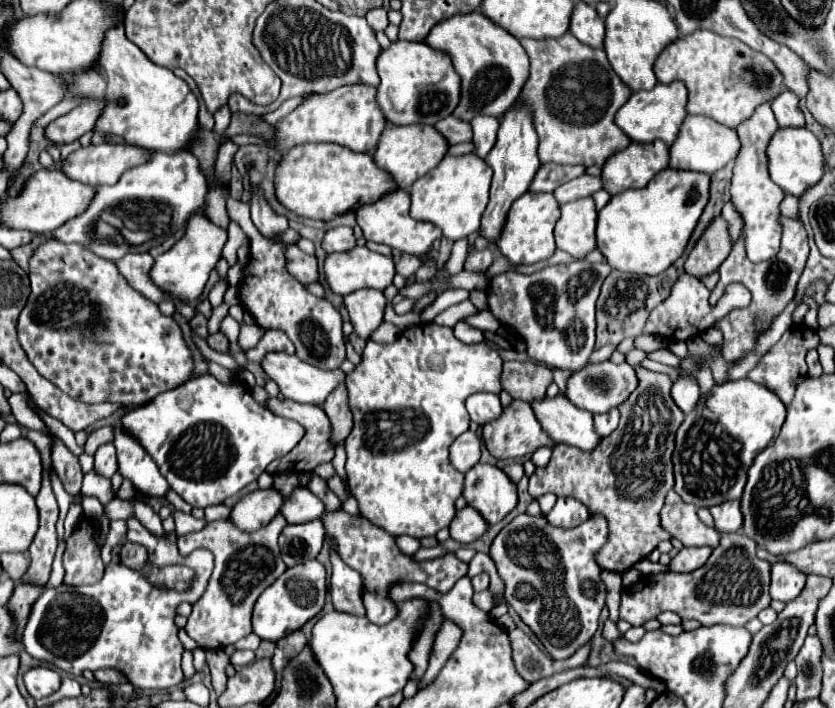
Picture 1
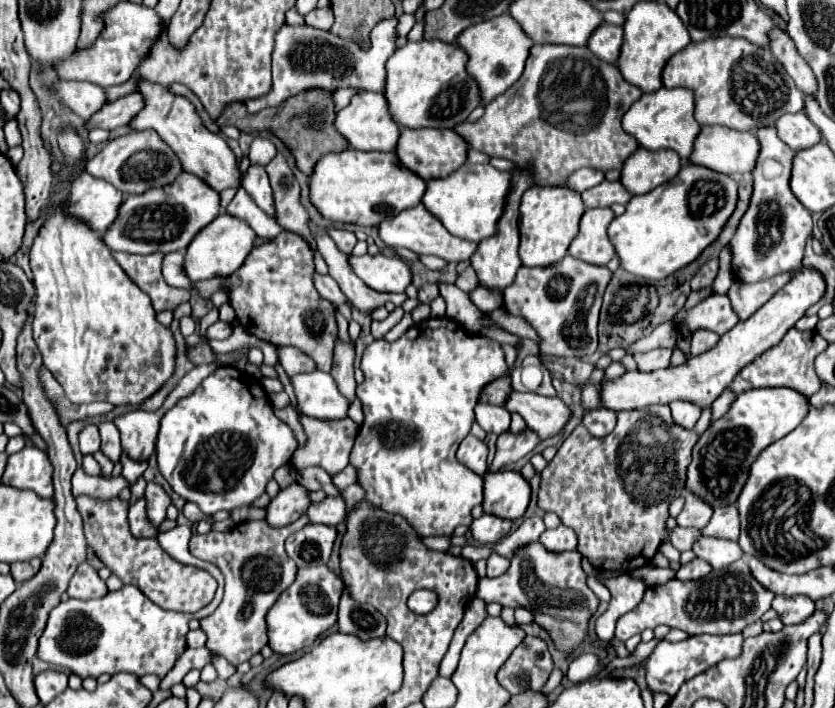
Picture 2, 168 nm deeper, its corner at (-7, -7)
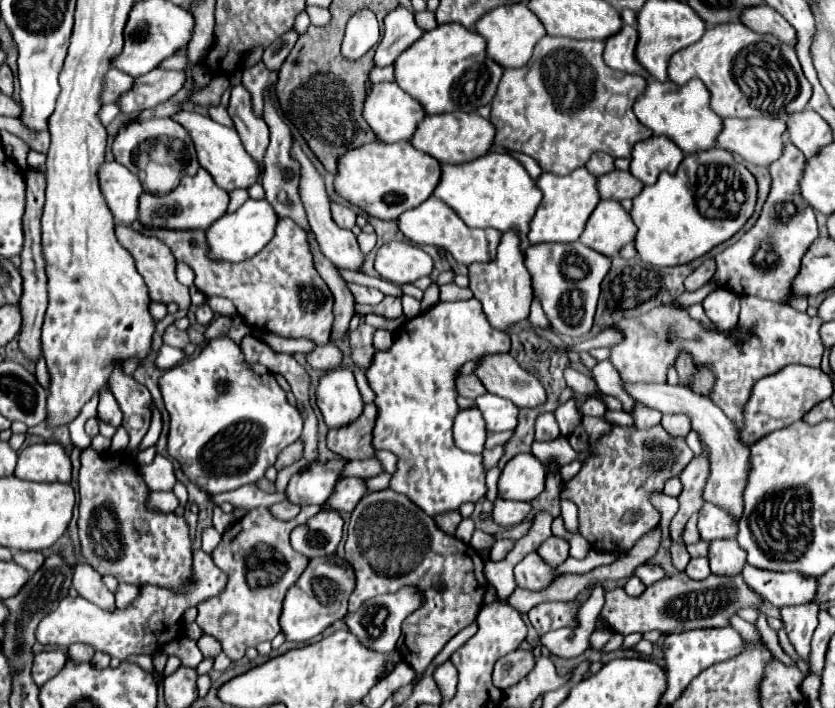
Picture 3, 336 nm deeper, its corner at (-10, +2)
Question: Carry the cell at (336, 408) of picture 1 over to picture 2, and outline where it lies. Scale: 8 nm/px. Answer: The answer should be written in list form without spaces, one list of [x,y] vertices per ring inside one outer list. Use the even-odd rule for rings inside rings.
[[[340,339],[336,341],[334,365],[330,373],[340,389],[340,393],[352,403],[356,399],[356,381],[354,381],[354,345],[346,345]]]

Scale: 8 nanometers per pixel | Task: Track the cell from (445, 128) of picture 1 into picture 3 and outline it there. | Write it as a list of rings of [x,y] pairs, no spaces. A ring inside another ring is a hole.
[[[545,36],[533,56],[527,66],[505,70],[501,78],[491,102],[491,122],[497,128],[495,144],[535,158],[543,172],[569,174],[585,166],[589,156],[599,150],[613,158],[631,158],[633,146],[653,136],[631,110],[635,98],[645,90],[645,80],[637,74],[611,70],[603,62],[601,40]],[[617,94],[629,98],[623,116],[607,112],[609,98]]]

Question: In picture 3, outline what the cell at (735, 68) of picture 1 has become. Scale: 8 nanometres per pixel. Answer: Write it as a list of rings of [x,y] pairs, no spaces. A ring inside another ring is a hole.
[[[741,22],[713,26],[705,32],[705,36],[699,42],[677,52],[669,62],[669,78],[679,86],[687,84],[691,78],[701,78],[711,92],[711,108],[723,118],[727,118],[727,116],[735,116],[735,118],[755,118],[755,116],[787,118],[793,112],[803,112],[809,98],[811,98],[811,84],[803,76],[795,48],[789,44],[781,44],[773,36],[757,34],[749,28],[745,28],[745,24],[741,24]]]

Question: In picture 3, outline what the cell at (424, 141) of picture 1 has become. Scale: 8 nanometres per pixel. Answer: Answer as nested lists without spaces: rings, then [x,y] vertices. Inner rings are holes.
[[[447,112],[447,114],[435,114],[435,116],[425,116],[425,120],[417,126],[411,144],[421,150],[431,154],[433,158],[437,158],[439,162],[447,162],[447,164],[459,164],[459,162],[471,162],[483,154],[487,154],[493,146],[493,138],[495,138],[495,126],[481,118],[475,112]]]

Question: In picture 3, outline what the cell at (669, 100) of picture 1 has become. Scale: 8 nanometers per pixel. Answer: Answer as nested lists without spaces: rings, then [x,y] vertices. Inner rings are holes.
[[[693,78],[685,86],[677,86],[675,82],[657,82],[651,80],[647,90],[635,100],[633,112],[643,122],[643,126],[651,128],[655,136],[671,138],[685,154],[695,154],[703,150],[711,150],[715,146],[715,136],[723,130],[723,118],[717,116],[711,106],[711,94],[703,80]]]

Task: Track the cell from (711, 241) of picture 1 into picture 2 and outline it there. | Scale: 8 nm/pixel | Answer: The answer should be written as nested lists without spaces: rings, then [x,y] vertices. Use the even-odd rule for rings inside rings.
[[[710,259],[708,263],[704,263],[698,273],[692,277],[692,289],[702,289],[702,287],[710,287],[714,283],[718,275],[718,259]]]

